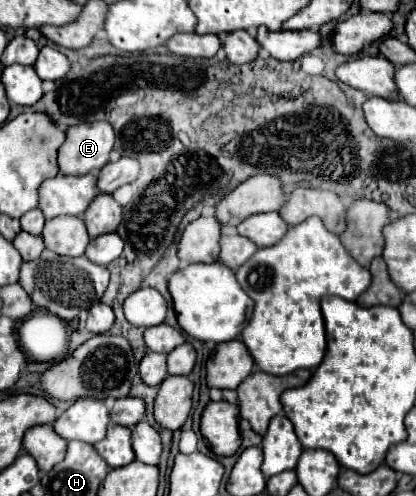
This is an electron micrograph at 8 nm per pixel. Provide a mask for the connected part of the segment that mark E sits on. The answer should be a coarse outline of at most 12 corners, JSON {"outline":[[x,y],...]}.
{"outline":[[81,122],[59,148],[63,174],[89,174],[109,162],[115,132]]}

